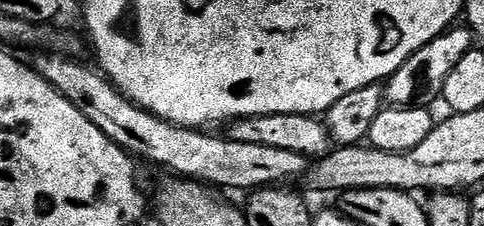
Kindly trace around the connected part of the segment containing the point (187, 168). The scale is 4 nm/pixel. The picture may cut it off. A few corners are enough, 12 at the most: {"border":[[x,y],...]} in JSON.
{"border":[[32,60],[139,161],[218,190],[301,181],[296,150],[232,142],[127,100],[101,71]]}

